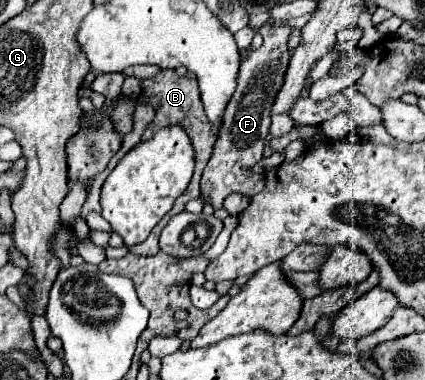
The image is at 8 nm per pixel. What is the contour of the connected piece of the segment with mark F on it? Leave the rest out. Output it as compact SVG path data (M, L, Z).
M264 26L260 28L264 38L262 48L254 50L244 58L238 72L238 88L224 112L224 124L218 132L218 140L214 144L214 152L202 172L200 180L200 198L210 204L214 210L222 206L222 200L234 190L246 190L246 196L254 196L264 188L264 178L252 174L248 168L254 166L264 152L268 128L270 128L270 108L278 90L282 88L284 74L288 70L290 52L286 48L288 42L288 26Z

